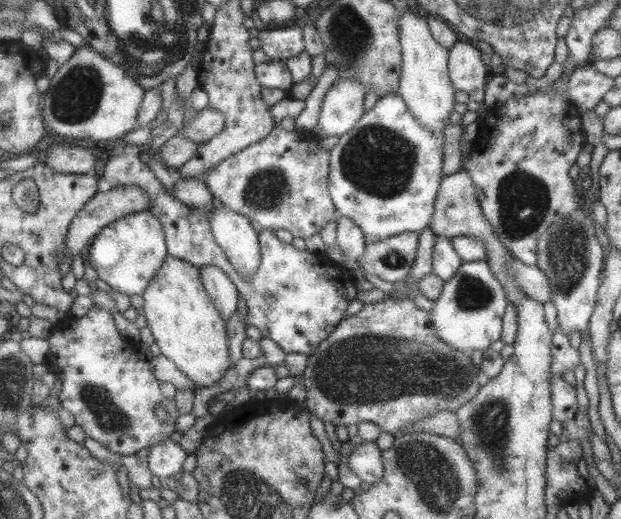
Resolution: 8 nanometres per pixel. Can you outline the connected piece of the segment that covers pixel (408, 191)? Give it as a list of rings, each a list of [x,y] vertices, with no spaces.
[[[398,94],[378,97],[375,105],[365,113],[364,119],[352,131],[340,137],[331,150],[330,194],[340,215],[350,217],[361,227],[367,244],[404,232],[421,233],[423,227],[429,227],[435,198],[444,177],[440,165],[443,139],[442,133],[433,133],[421,127]]]

